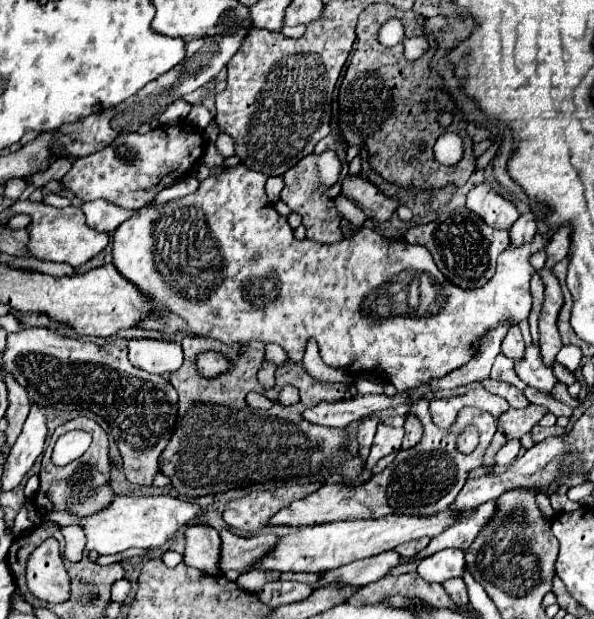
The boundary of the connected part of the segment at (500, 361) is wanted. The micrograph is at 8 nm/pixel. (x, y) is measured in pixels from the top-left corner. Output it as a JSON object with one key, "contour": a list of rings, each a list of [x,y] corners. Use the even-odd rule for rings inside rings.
{"contour":[[[500,353],[498,357],[496,357],[496,361],[494,361],[494,365],[492,365],[492,375],[490,375],[492,379],[498,379],[498,381],[508,381],[508,383],[512,383],[514,387],[518,387],[518,389],[524,389],[526,385],[518,379],[518,375],[514,373],[514,361],[512,359],[508,359],[504,353]]]}

